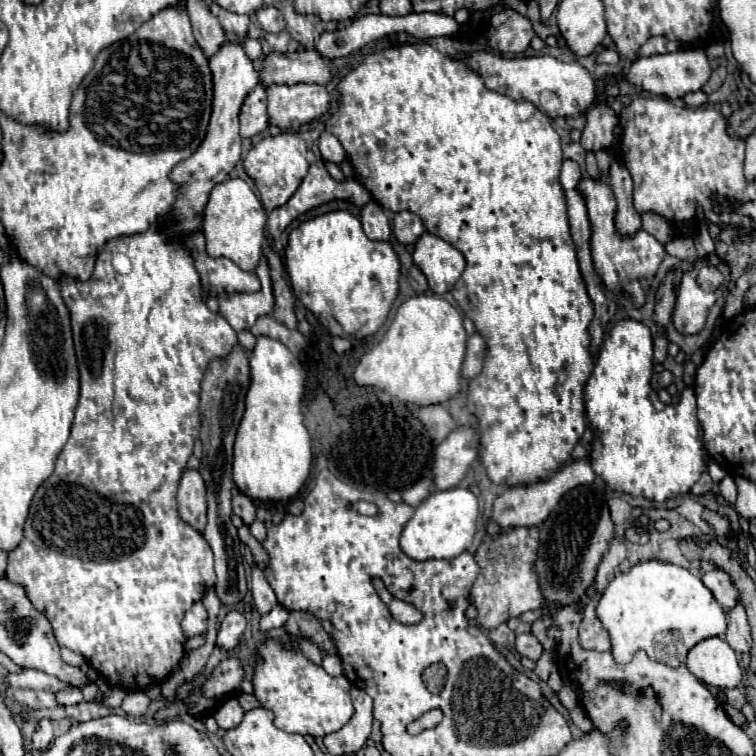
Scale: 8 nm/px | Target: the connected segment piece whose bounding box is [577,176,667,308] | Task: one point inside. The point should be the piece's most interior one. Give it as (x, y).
(629, 264)

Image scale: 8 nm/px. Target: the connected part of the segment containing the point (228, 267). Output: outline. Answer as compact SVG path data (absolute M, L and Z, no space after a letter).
M203 232L189 234L185 244L195 256L195 268L201 276L203 294L207 292L221 294L221 292L257 292L261 290L259 278L251 272L241 270L229 258L211 258L205 254L205 238Z

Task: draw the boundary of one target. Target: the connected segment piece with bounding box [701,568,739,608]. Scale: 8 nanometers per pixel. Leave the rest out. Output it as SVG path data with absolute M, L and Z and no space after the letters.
M713 568L713 570L709 570L709 572L705 572L703 576L701 576L701 580L703 580L703 584L713 592L713 596L715 596L715 600L723 606L723 608L731 608L735 602L737 602L737 590L735 590L735 586L733 586L733 582L731 582L731 578L729 578L729 574L725 572L725 570L721 570L721 568Z

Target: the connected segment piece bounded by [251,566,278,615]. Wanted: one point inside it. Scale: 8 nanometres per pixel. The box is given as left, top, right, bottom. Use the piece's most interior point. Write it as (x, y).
(264, 598)

